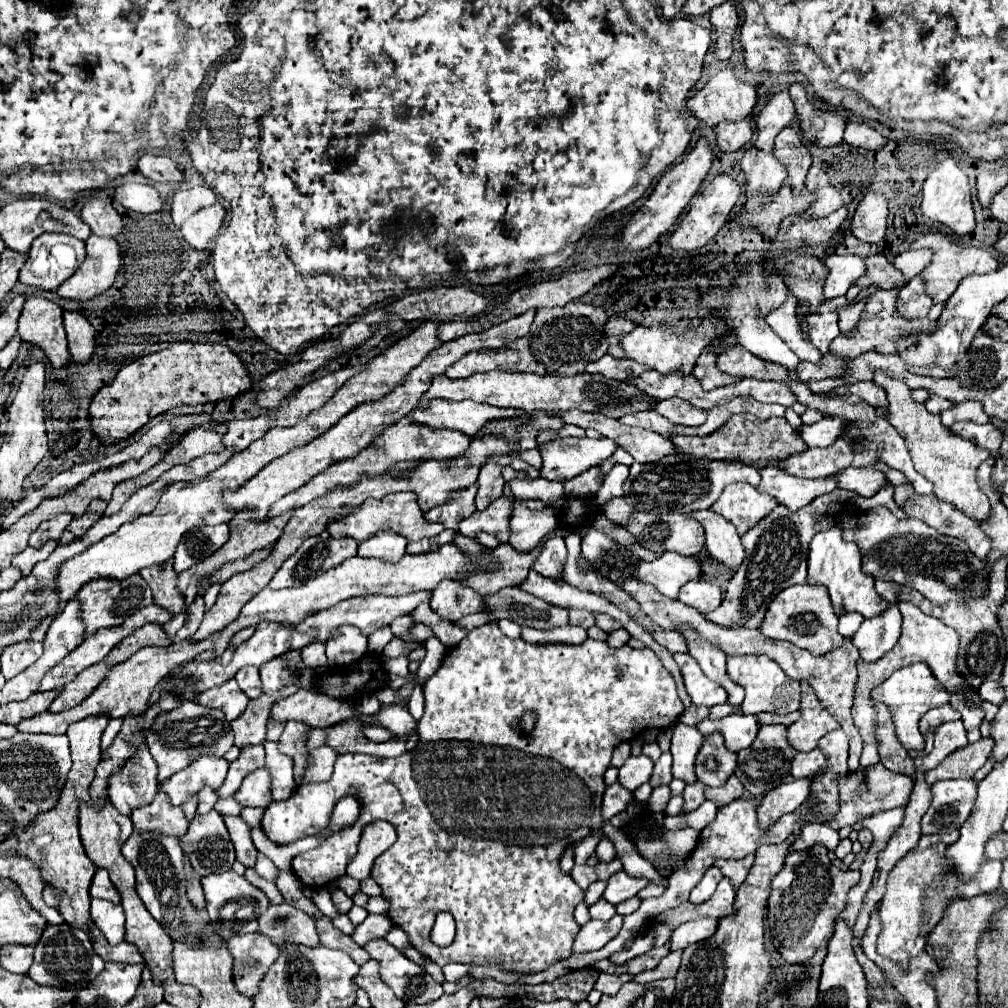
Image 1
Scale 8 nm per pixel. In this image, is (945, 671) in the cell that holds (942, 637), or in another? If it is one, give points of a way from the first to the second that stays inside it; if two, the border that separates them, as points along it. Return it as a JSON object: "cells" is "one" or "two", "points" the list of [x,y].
{"cells":"one","points":[[942,654]]}

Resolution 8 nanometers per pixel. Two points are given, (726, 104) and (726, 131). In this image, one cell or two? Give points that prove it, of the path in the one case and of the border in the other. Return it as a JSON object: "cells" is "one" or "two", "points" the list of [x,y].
{"cells":"two","points":[[712,129],[714,127],[717,127],[722,121],[733,121],[734,123],[737,123],[738,121],[744,120],[746,117],[751,117]]}

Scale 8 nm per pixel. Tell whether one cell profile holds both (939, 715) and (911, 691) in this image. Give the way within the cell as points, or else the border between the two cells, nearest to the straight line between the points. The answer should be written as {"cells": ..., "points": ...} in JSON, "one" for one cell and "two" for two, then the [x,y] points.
{"cells":"two","points":[[908,751],[912,749],[923,751],[925,749],[926,742],[918,727],[921,716],[924,716],[929,710],[949,703]]}

